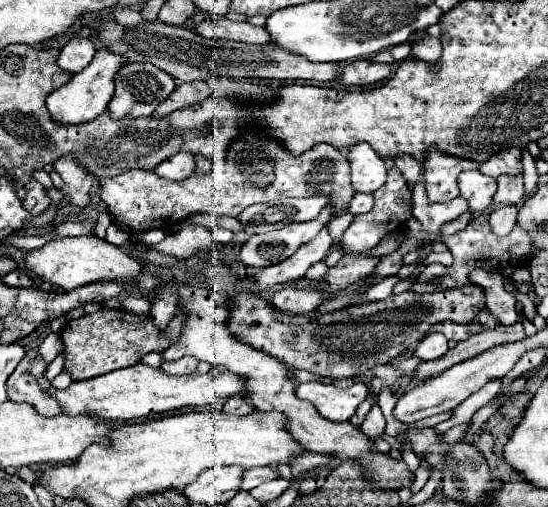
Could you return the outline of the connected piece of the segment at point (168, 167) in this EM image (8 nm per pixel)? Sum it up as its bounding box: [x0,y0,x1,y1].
[155,152,195,180]

